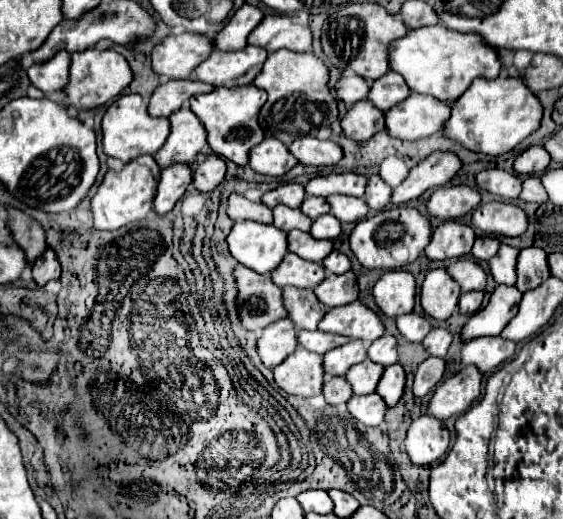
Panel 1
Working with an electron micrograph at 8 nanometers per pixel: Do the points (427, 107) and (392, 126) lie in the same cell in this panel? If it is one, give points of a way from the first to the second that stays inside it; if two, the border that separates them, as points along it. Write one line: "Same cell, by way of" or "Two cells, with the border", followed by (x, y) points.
Same cell, by way of (393, 124)

